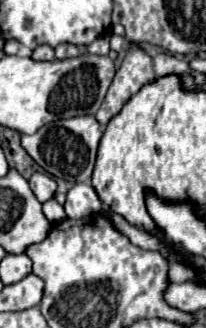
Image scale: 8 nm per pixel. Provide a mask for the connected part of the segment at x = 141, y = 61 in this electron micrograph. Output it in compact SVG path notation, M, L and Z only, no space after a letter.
M132 46L114 76L114 82L112 82L100 110L96 112L96 120L102 126L106 126L108 120L120 112L124 102L132 94L136 94L144 84L148 84L152 80L154 80L154 70L150 64L150 56L144 50L140 50L138 46Z

